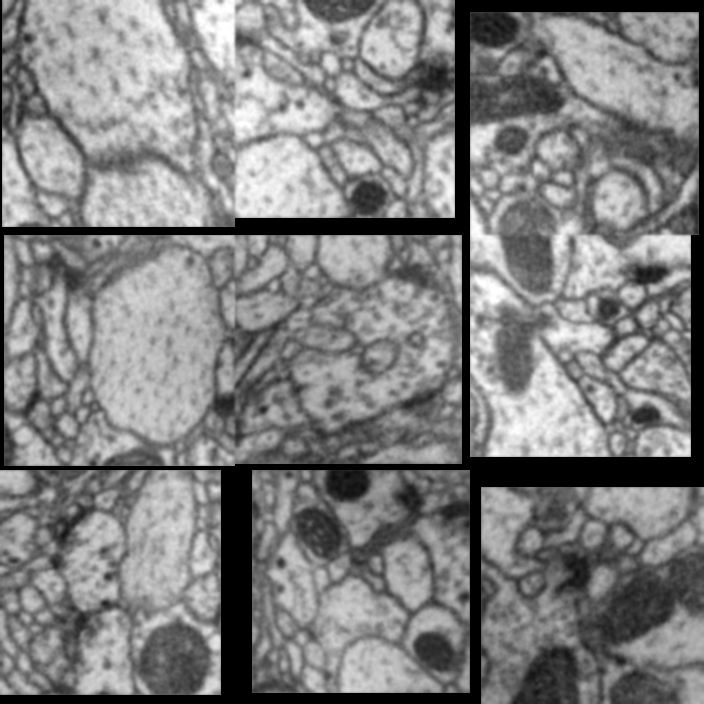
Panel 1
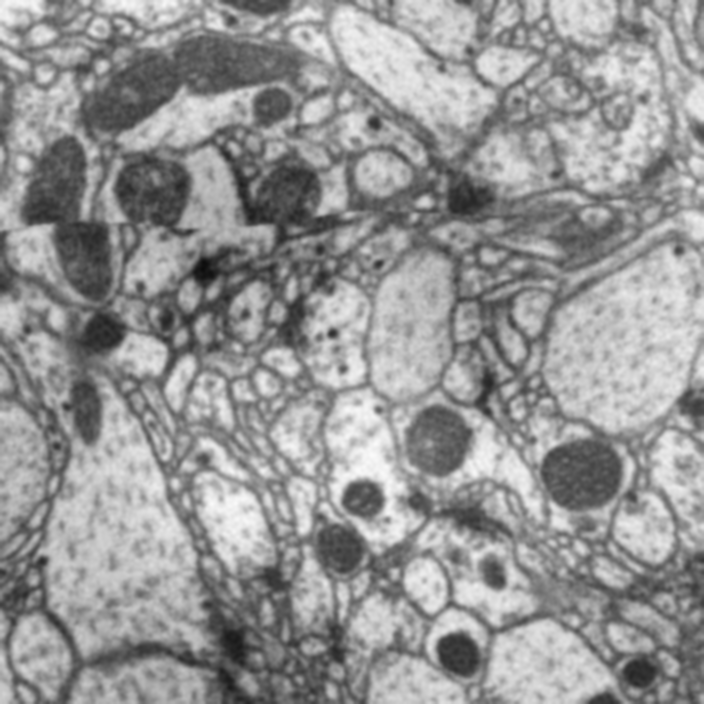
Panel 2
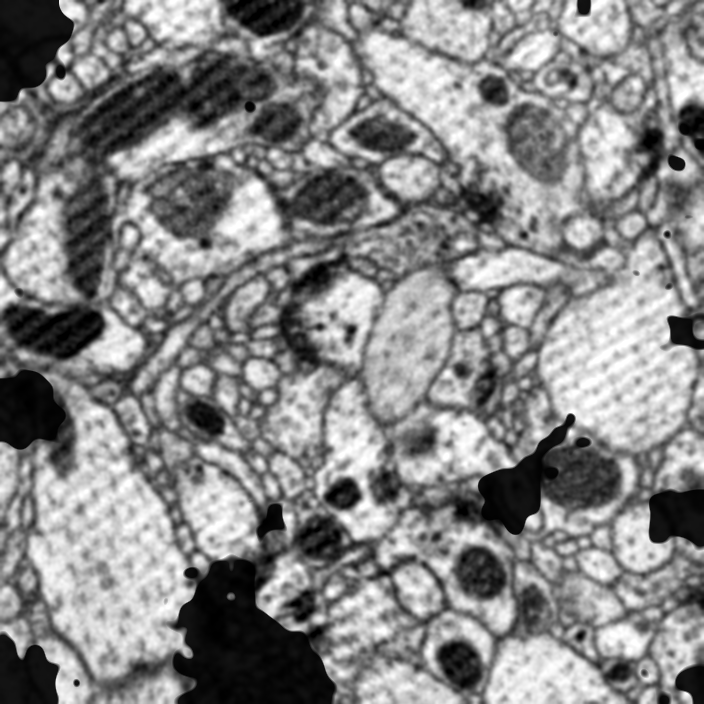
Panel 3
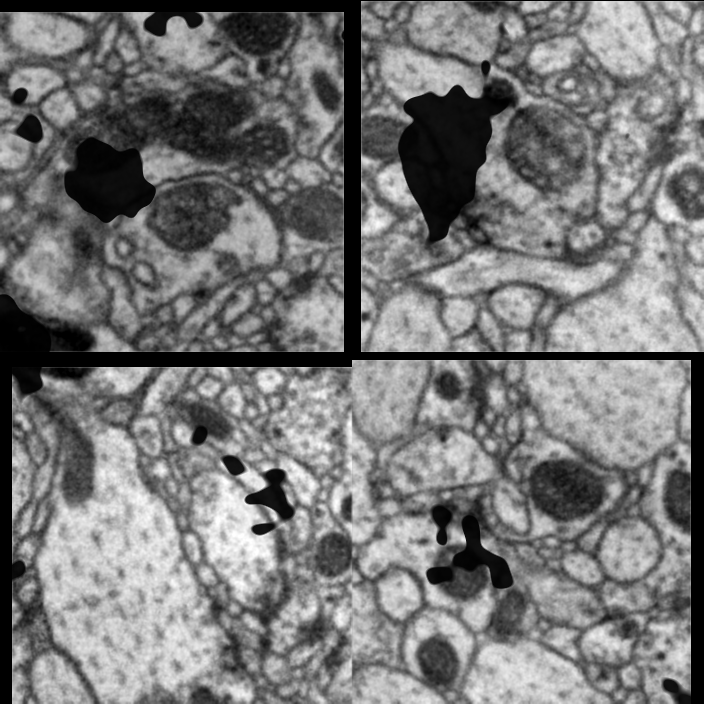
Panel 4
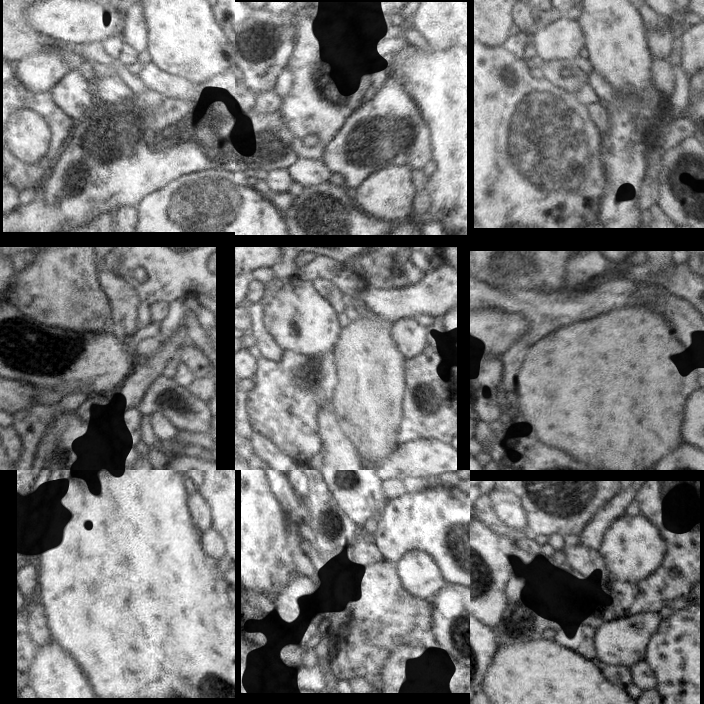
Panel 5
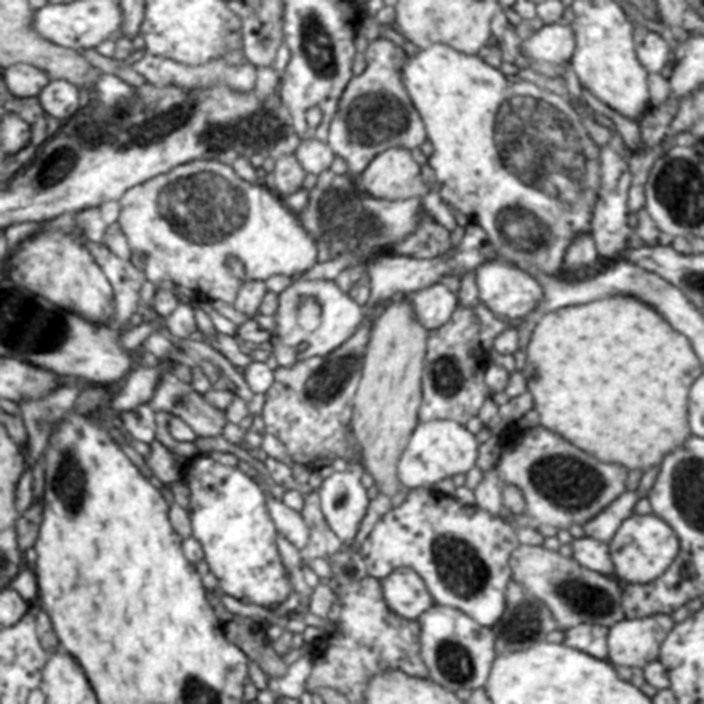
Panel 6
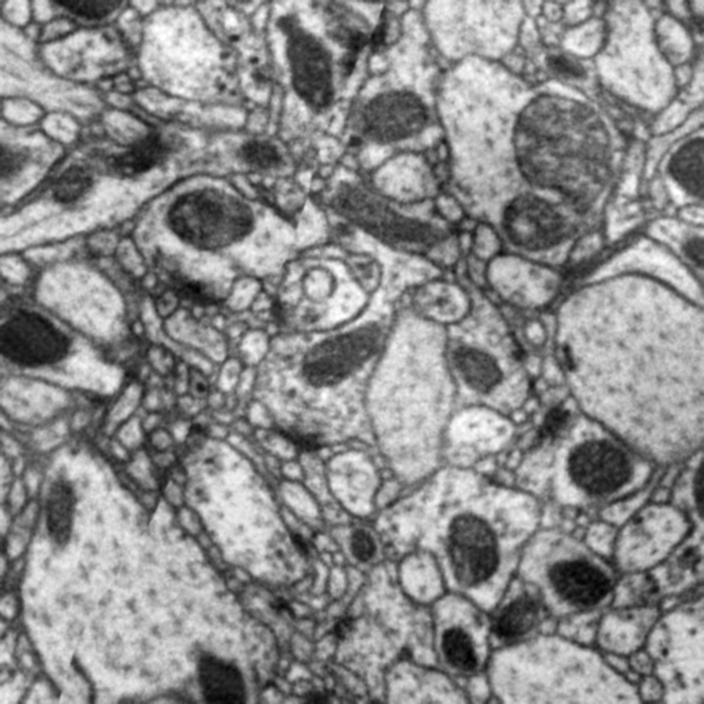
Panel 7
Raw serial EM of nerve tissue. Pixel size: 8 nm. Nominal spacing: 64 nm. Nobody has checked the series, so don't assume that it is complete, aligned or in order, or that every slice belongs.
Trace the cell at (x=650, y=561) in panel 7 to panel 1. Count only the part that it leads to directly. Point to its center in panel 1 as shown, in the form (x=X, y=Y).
(x=391, y=44)

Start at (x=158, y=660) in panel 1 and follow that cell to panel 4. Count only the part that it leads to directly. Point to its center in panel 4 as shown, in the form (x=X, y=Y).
(x=436, y=460)

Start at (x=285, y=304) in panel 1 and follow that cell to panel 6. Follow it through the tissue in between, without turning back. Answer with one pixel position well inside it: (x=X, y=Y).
(x=554, y=44)

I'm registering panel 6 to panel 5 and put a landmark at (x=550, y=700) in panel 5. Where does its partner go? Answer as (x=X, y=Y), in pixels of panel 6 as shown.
(x=554, y=701)

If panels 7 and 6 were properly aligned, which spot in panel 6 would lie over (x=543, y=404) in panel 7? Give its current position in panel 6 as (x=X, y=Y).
(x=501, y=418)

